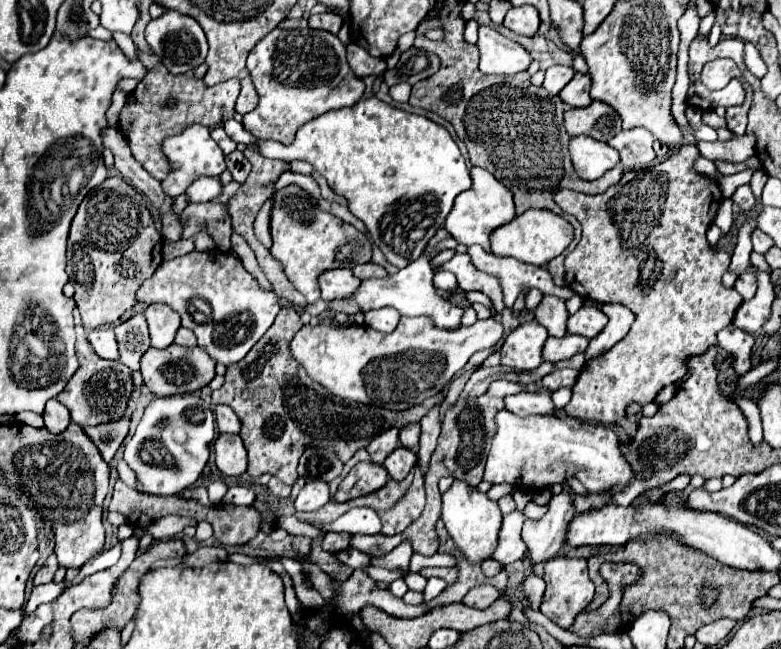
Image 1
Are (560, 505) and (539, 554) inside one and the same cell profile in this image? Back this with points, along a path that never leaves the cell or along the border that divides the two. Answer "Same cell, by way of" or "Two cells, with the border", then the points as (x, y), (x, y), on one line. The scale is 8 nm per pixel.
Same cell, by way of (549, 536)

